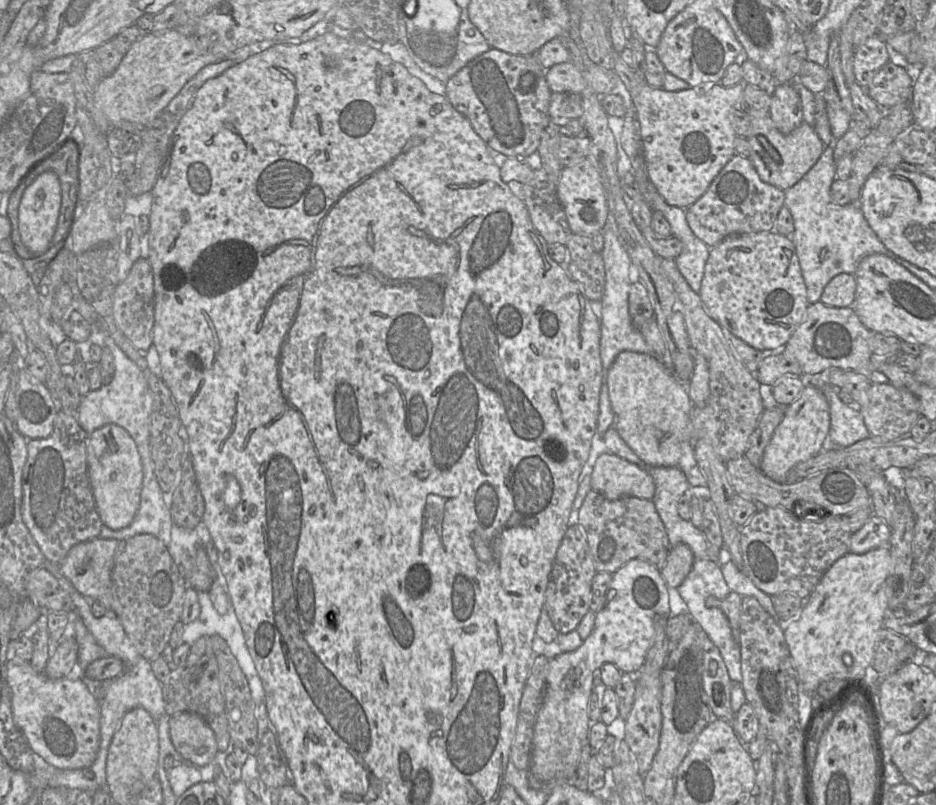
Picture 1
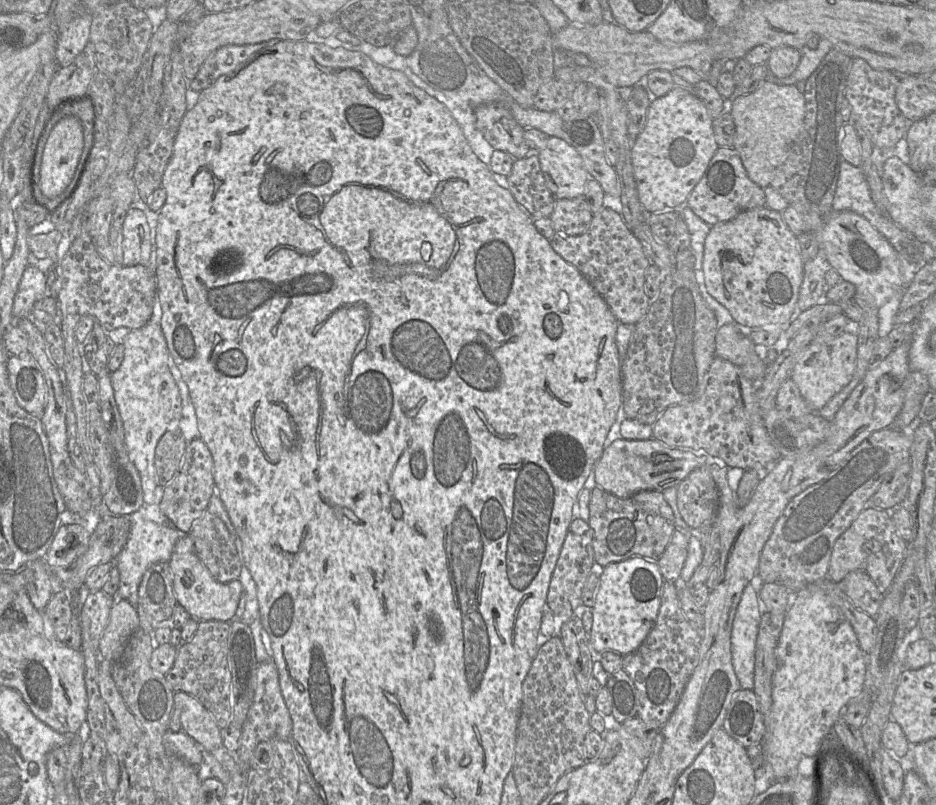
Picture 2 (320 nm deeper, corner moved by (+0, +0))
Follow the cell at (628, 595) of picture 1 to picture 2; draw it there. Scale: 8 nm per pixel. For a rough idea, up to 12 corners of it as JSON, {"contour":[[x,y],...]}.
{"contour":[[640,556],[602,569],[589,633],[625,656],[656,623],[663,582]]}

